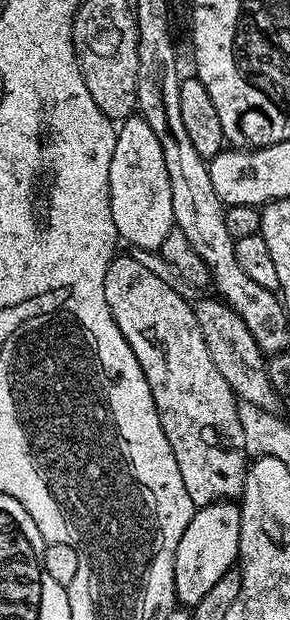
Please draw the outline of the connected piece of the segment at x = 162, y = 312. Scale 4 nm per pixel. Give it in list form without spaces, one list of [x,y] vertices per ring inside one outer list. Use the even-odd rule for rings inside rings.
[[[116,255],[105,271],[105,303],[109,303],[109,311],[117,327],[121,327],[121,335],[125,335],[129,347],[133,347],[141,371],[145,371],[149,391],[153,391],[155,410],[161,419],[165,439],[169,439],[169,447],[173,447],[173,459],[177,459],[177,467],[181,467],[181,480],[185,483],[185,491],[189,491],[189,499],[193,499],[196,507],[239,499],[243,495],[249,454],[237,415],[237,398],[205,348],[192,302],[187,302],[173,286],[171,281],[157,279],[149,267],[141,267],[133,255]]]

